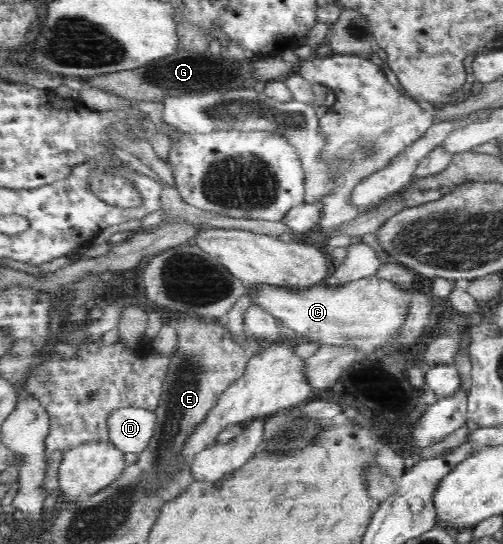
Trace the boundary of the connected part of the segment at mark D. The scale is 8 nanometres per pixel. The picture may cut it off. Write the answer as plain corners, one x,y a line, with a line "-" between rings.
136,406
118,408
107,418
109,442
124,453
138,455
153,437
156,422
155,411

